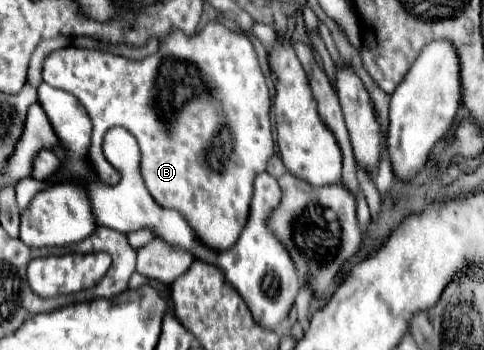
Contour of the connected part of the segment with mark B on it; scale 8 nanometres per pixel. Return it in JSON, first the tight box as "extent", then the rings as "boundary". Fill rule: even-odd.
{"extent":[41,22,275,252],"boundary":[[[209,22],[193,36],[175,28],[161,38],[159,50],[143,60],[131,60],[97,48],[69,46],[51,52],[43,60],[41,76],[49,86],[73,94],[91,116],[93,136],[89,164],[103,184],[113,186],[119,182],[119,174],[105,160],[101,144],[109,128],[121,126],[131,132],[141,146],[141,174],[151,198],[163,208],[177,210],[207,248],[225,252],[237,242],[247,222],[253,180],[265,172],[267,158],[275,152],[269,120],[269,90],[257,54],[245,34],[231,32],[221,22]]]}

